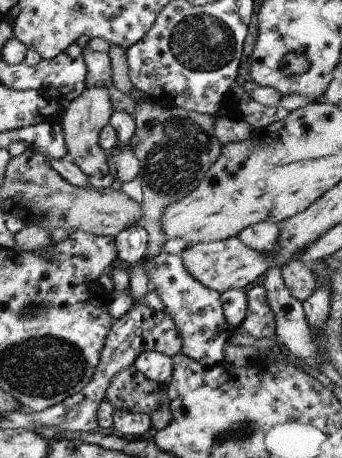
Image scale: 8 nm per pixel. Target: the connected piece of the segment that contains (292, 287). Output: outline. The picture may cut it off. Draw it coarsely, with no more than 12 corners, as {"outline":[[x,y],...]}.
{"outline":[[292,260],[281,277],[297,301],[310,298],[317,287],[309,263]]}

